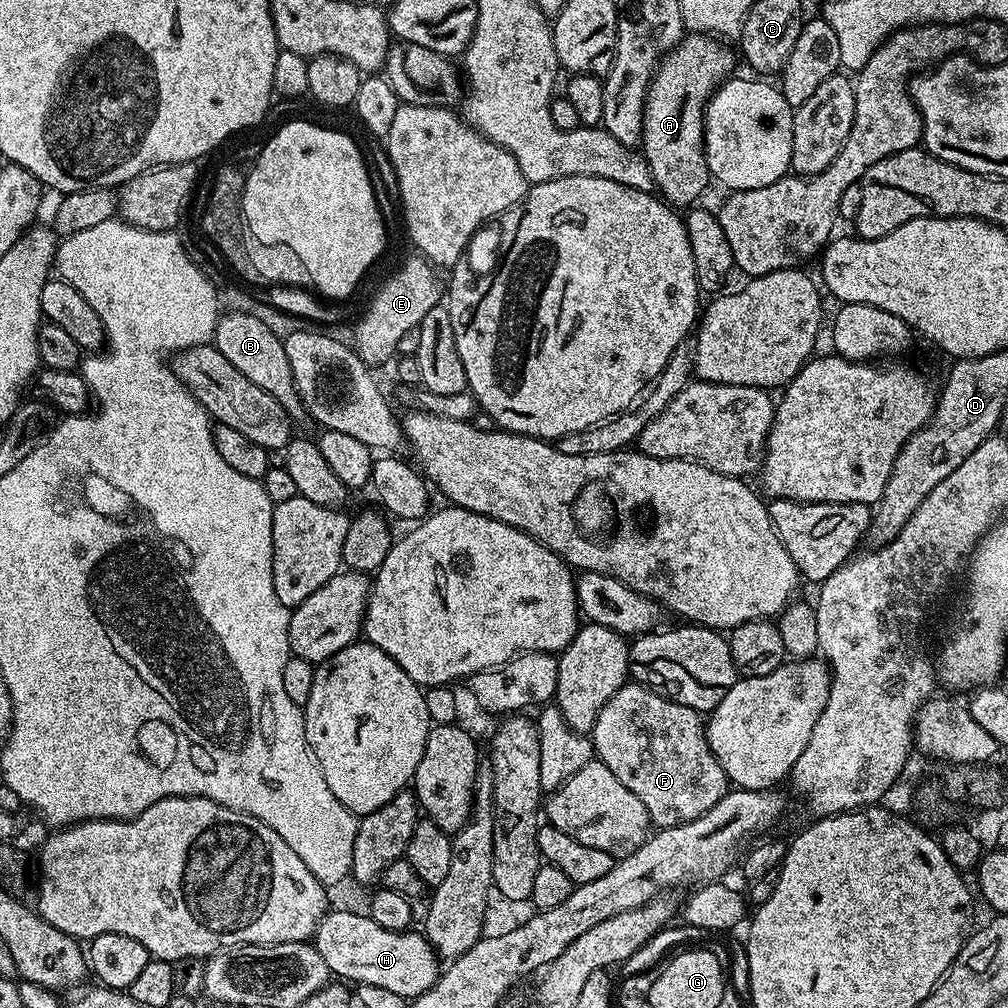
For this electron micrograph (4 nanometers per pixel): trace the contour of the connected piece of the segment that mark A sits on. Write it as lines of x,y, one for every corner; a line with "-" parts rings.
688,34
660,62
660,67
652,75
652,81
644,103
644,139
642,154
650,166
650,174
654,174
655,191
671,207
677,210
687,209
695,205
696,200
708,188
710,173
707,158
704,155
704,118
705,108
713,96
713,92
729,79
737,70
738,56
727,48
723,39
707,34

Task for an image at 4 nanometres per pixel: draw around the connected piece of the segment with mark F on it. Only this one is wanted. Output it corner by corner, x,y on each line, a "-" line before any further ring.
625,682
618,689
614,698
602,706
590,739
595,759
610,766
614,778
641,800
649,821
657,829
673,828
706,814
710,806
717,804
730,791
729,778
708,745
705,717
690,706
668,700
642,684

